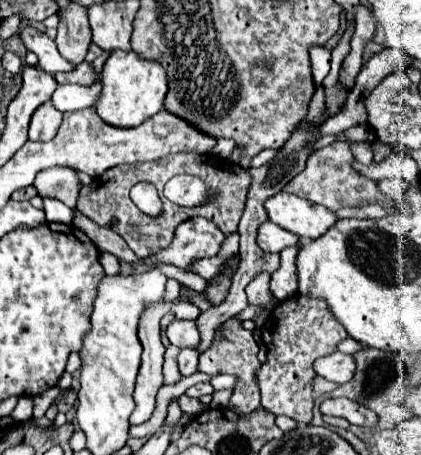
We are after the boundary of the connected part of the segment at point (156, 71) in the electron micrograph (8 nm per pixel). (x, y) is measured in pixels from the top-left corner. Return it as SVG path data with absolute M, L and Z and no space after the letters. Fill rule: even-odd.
M115 49L103 65L103 93L97 105L99 117L115 127L135 127L163 109L167 95L167 71L153 59L141 59L135 51Z

